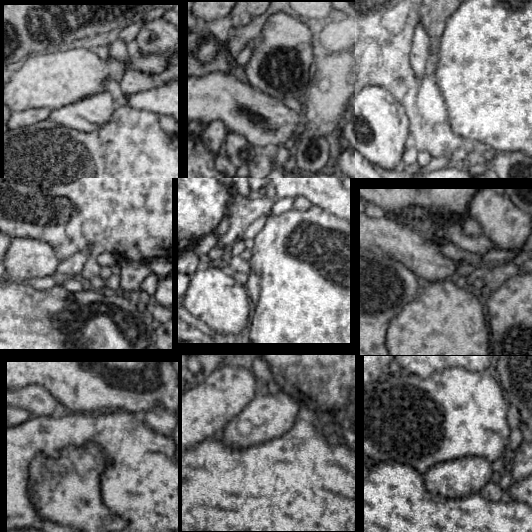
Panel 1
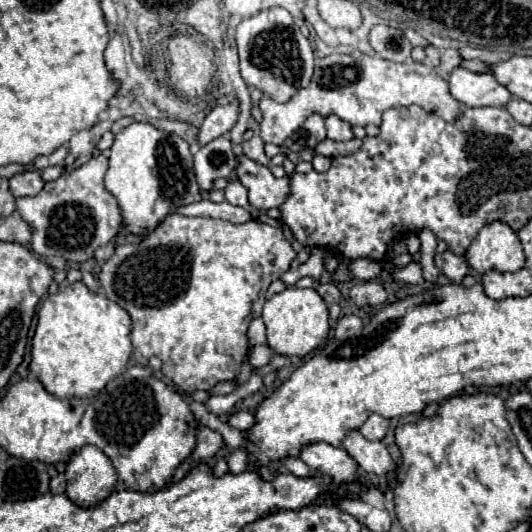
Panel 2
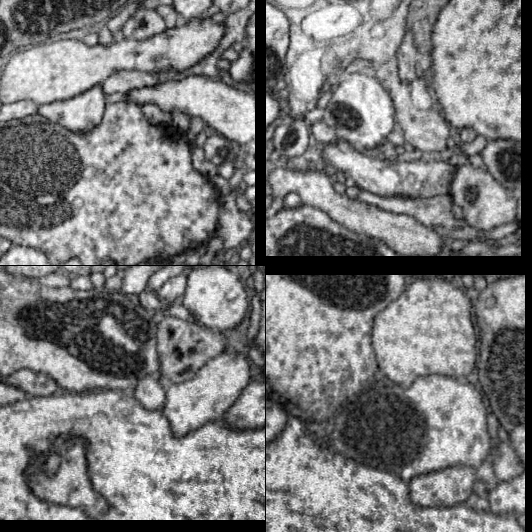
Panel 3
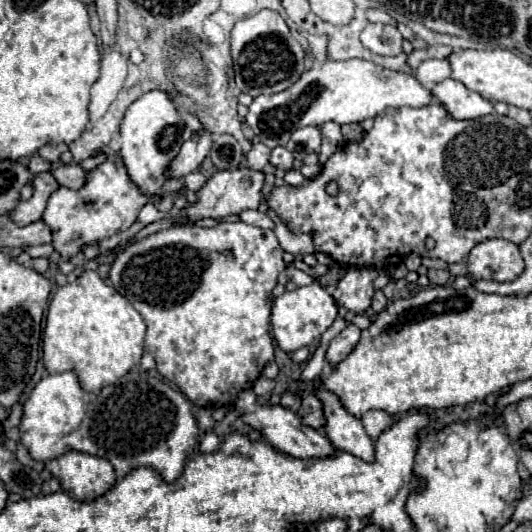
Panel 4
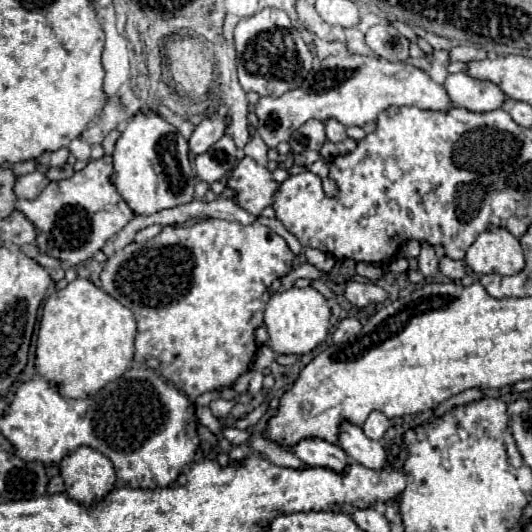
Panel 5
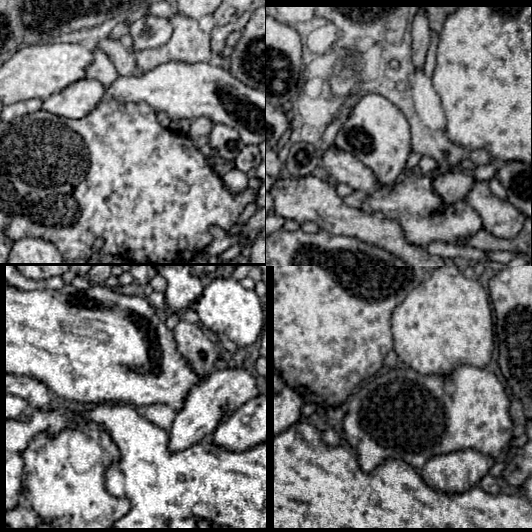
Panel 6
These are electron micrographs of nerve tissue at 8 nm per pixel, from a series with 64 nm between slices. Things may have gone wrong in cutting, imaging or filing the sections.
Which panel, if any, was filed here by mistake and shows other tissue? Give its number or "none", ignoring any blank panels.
none

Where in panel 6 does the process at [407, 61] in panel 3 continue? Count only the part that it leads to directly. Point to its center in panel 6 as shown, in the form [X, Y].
[420, 27]

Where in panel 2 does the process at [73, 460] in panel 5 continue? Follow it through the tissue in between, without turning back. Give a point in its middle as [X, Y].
[91, 478]

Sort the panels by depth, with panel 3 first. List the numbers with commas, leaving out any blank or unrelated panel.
3, 1, 6, 4, 5, 2

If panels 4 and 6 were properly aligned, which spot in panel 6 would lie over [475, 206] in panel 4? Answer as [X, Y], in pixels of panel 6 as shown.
[54, 202]

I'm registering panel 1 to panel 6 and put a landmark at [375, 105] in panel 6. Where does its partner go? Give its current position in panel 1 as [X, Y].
[375, 98]

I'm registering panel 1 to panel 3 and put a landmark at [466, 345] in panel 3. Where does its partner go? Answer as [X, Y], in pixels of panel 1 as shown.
[477, 348]

